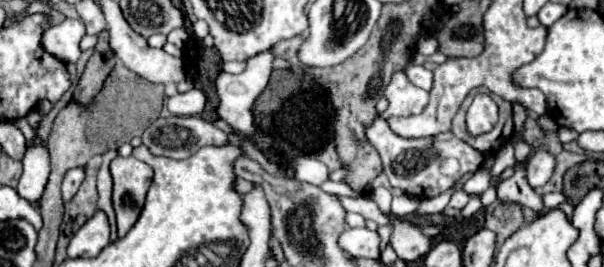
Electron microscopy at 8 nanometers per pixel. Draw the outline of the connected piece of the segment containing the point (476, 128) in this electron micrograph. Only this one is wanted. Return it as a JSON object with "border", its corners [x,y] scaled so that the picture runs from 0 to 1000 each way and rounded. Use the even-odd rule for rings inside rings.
{"border":[[[791,352],[775,404],[772,427],[772,464],[781,502],[801,502],[811,494],[821,464],[825,442],[825,397],[808,352]]]}

